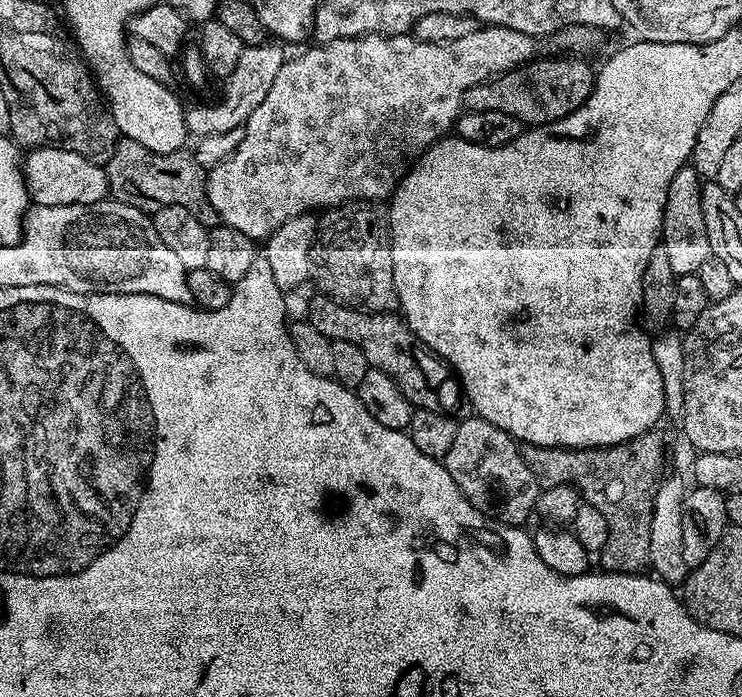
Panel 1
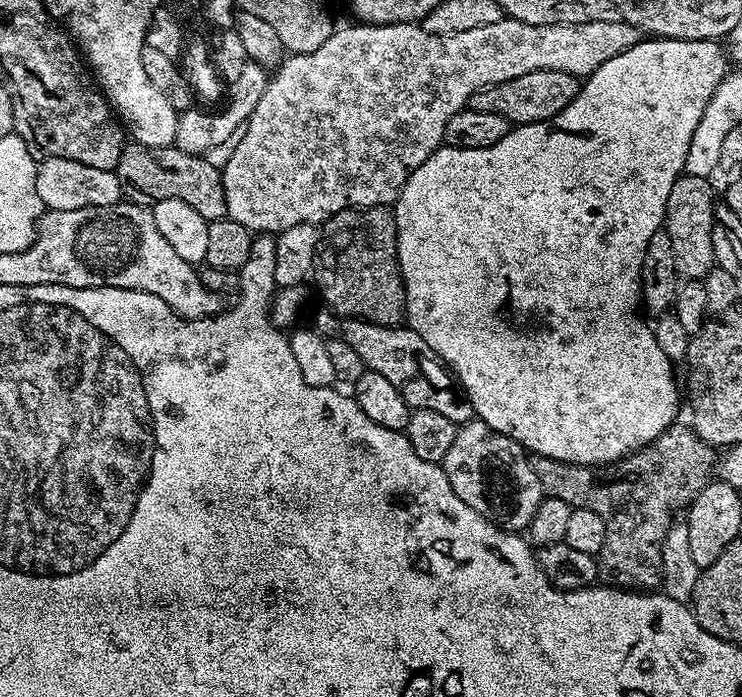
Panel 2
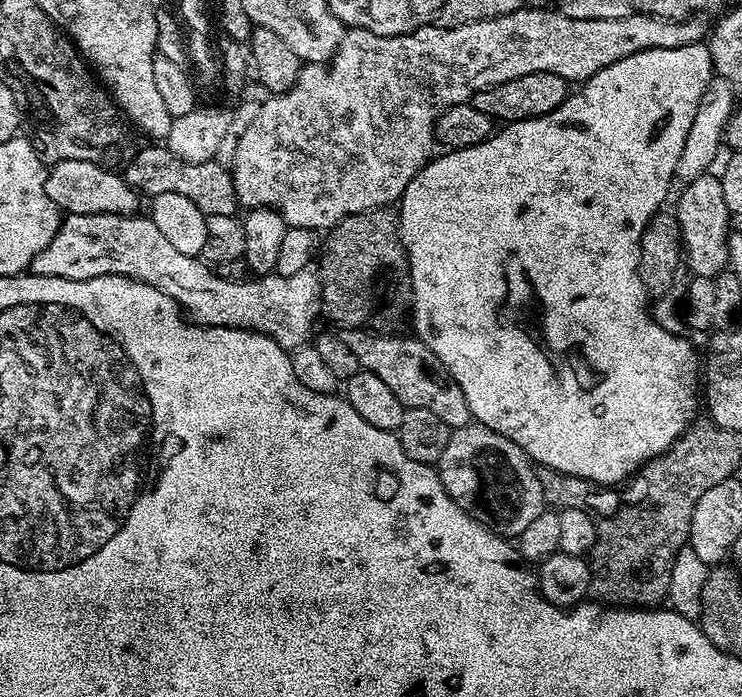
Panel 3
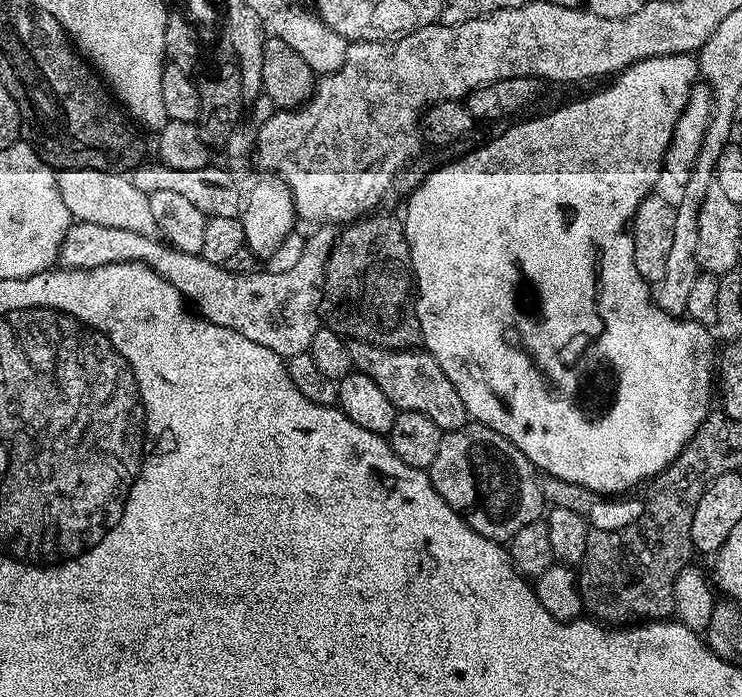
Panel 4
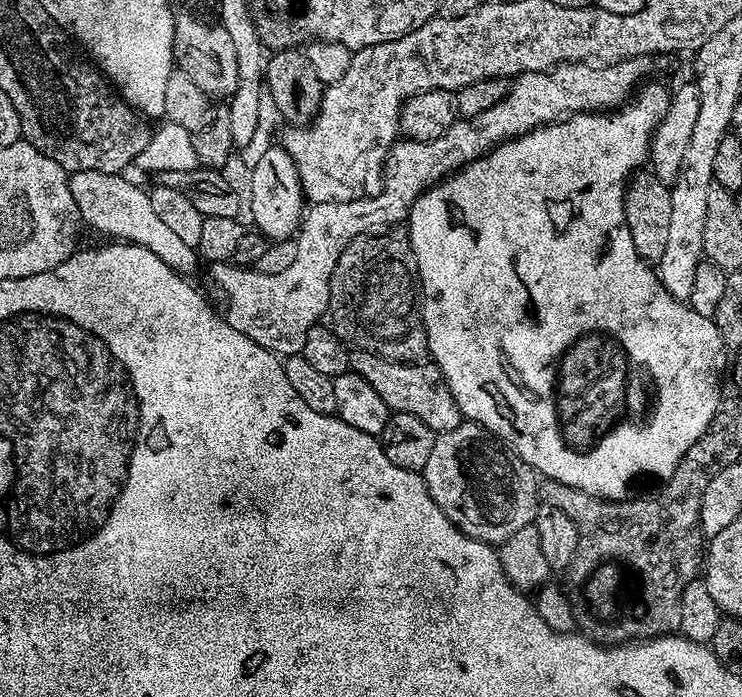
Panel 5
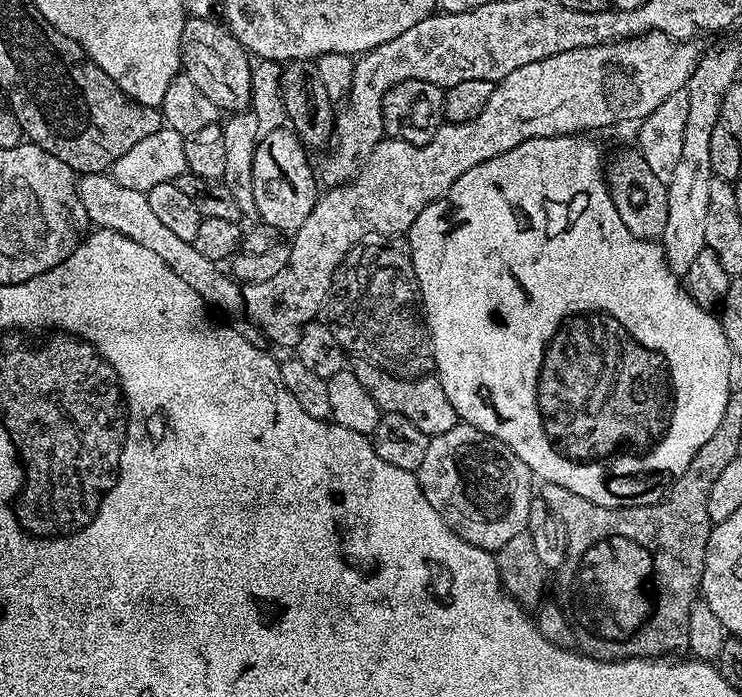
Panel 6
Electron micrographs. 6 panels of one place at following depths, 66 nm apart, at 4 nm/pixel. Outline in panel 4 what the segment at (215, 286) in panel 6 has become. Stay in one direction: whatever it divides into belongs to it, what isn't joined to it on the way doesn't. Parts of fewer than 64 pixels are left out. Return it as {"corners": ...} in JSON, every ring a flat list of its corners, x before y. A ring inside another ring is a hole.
{"corners":[[65,168,56,172,56,185,73,221,114,226,114,230,134,230,134,234,143,236,157,235,154,213,150,211,150,196,138,190,131,178,119,171,106,168]]}

